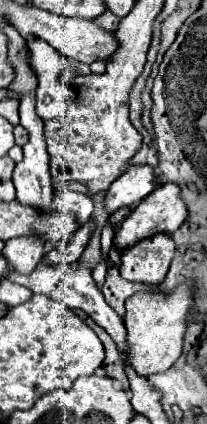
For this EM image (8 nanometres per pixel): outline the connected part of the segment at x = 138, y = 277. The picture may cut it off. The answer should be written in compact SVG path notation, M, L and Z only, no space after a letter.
M156 234L138 242L122 254L120 274L124 280L142 282L150 288L162 284L170 260L174 258L174 242L168 234Z

